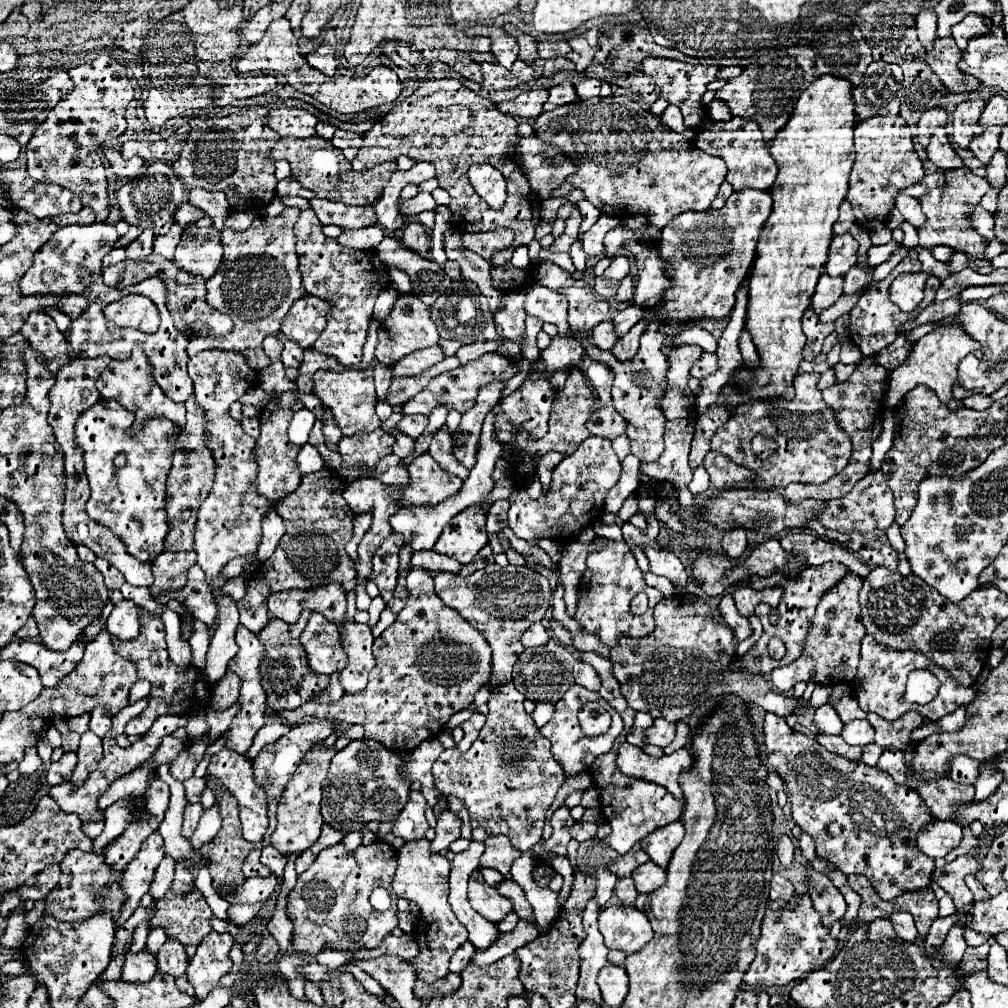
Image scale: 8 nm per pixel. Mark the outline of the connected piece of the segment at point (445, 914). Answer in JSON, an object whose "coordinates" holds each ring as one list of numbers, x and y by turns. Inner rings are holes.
{"coordinates":[[425,838,415,840,415,842,407,842,399,850,397,862,399,862,399,866,397,866,395,878,391,882,393,892,399,898,407,898,421,908,421,916,419,916,417,926,415,926,415,940,419,944,419,954,409,962,415,966,419,978,423,978,425,982,435,982,435,980,449,974,451,954,455,954,459,944,463,944,467,940,463,924,459,924,457,918,453,918,453,910,447,902,447,898,449,898,447,878,449,878,451,864,445,856,433,854,431,844]]}

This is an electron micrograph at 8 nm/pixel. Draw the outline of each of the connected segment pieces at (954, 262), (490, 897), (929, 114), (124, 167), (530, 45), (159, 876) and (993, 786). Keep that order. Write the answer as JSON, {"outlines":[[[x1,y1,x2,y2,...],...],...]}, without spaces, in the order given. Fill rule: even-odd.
{"outlines":[[[955,250,955,254,953,254,953,256,947,260,947,266,949,266,949,274,961,272,963,268,967,268,967,264,969,264,969,258,967,258,967,254,963,254,963,252]],[[477,868,469,878,469,902,479,914,483,914,483,918,493,924,501,922,511,912,509,898,503,898,493,886,483,880,481,868]],[[933,108,933,110,927,110,923,112,921,120,919,120,919,144,923,148,927,148,929,144,929,138,931,138,931,130,937,128,937,126,945,126,947,124,947,114,943,108]],[[105,148,103,152,105,152,105,158,109,160,111,172,117,176,116,191,123,185,123,181,127,182,145,176,145,170,142,170,145,162,141,157,134,156,129,160,124,160,121,152,113,148]],[[505,24,503,30,505,30,507,34,514,36,515,40,519,42,520,59,527,62,527,64,533,64,539,58,537,40,535,38,531,38,531,36,527,36,527,34,523,34,523,32,519,32,513,24]],[[165,856,165,860,157,866,155,878,149,888,149,894,153,896,153,900,159,900,165,896,165,892,169,892,171,882,173,882,173,868,175,868,175,860,169,856]],[[995,758,987,760,979,770,979,778,974,784,974,801,988,798,997,790,997,786,1003,782,1003,774,993,766,993,762,995,762]]]}

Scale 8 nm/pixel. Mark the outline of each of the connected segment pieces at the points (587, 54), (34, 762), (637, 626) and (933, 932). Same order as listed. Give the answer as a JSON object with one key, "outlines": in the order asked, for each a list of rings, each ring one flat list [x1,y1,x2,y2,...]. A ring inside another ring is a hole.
{"outlines":[[[593,28,593,30,589,30,587,34,577,36,577,38,571,40,573,52,571,52,567,58,575,62,577,72,583,74,583,72,587,70,587,66,591,64,593,54,595,54,595,50,597,50,597,38,599,38,599,32,597,32,597,28]],[[36,746,28,747,25,750,23,762,19,764,19,772,21,774,31,774,31,772,35,772,37,768,41,768,41,758,39,758,39,754,37,752]],[[607,542,601,550,589,554,587,558,587,570,581,580,581,592,579,592,579,604,575,618,581,622,583,630,599,634,601,642,607,646,615,646,619,642,619,636,647,636,653,632,653,608,657,602,661,602,663,596,657,588,647,586,643,572,637,566,637,560,629,546,625,542],[645,592,649,598,649,612,643,616,633,616,629,612,629,602,635,594]],[[957,912,957,914,947,916,947,918,937,918,937,920,931,924,931,930,929,930,927,938,925,938,925,950,927,950,929,954,933,954,933,952,937,950,937,946,939,946,939,944,943,944,943,940,945,940,945,936,947,936,949,928,951,928,955,922,963,924,963,922,965,922,965,918]]]}

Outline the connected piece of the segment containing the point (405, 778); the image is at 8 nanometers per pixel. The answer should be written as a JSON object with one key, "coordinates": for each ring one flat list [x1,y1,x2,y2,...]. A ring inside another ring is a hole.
{"coordinates":[[437,738,423,742,417,750,409,752,401,758,397,752,387,750,383,744,373,740,355,740,341,752,337,752,331,760,327,782,323,782,323,802,321,802,321,816,325,824,331,828,349,834,359,832,371,820,395,820,403,810,409,784,415,778,424,780,424,797,430,807,434,807,441,798,441,793,434,784,432,774,433,762,443,752,443,746],[399,766,405,766,405,774,399,772]]}

